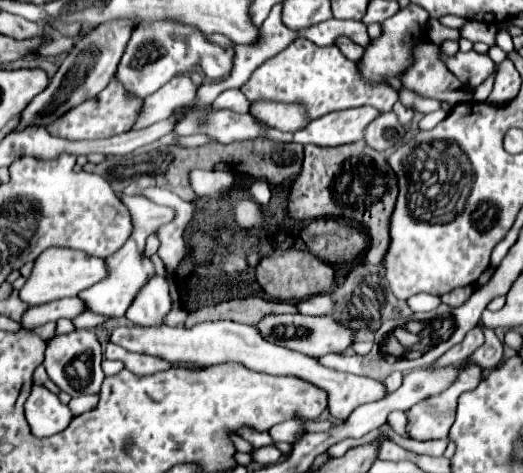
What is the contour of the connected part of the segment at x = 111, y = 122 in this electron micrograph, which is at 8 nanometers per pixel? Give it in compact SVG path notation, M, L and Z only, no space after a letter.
M111 78L109 86L101 90L101 94L81 102L79 106L73 106L73 110L67 110L61 114L61 118L55 118L55 122L49 122L47 130L49 134L57 138L69 138L69 140L97 140L97 138L111 138L115 134L123 134L131 130L137 122L137 116L143 108L143 100L135 94L129 94L117 78Z

